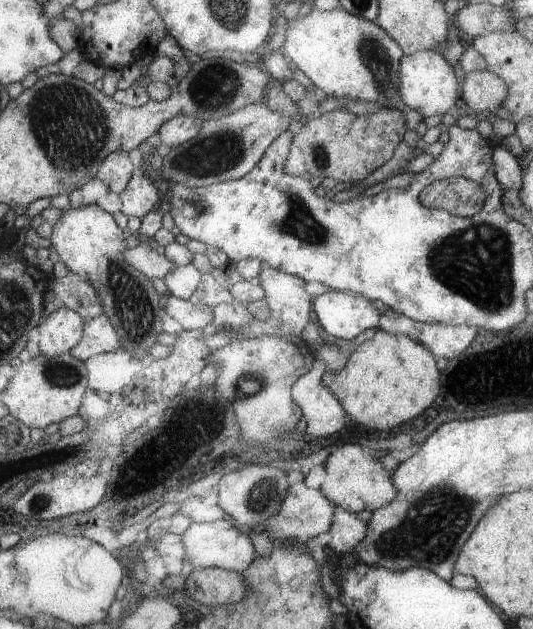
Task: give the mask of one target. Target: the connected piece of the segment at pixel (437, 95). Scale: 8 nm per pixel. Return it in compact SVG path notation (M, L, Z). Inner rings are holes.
M416 51L403 54L400 60L400 84L398 84L398 98L408 108L420 113L422 119L427 116L444 115L446 110L458 98L458 82L454 71L438 51Z

